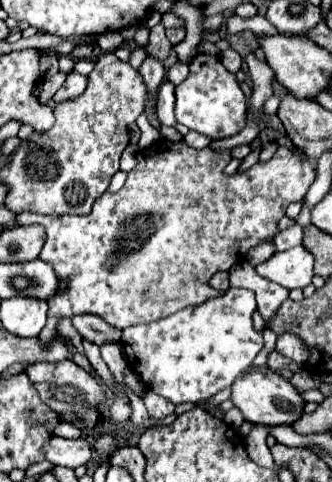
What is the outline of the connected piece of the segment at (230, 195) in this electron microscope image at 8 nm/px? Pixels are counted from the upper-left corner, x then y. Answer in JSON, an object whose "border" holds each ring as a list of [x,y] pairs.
{"border":[[[159,140],[137,152],[137,166],[127,174],[125,186],[117,194],[105,192],[95,202],[89,216],[19,214],[19,224],[39,224],[45,228],[47,238],[39,258],[57,268],[59,280],[69,280],[65,292],[55,292],[55,296],[47,300],[51,304],[49,324],[41,330],[41,338],[51,340],[57,332],[57,320],[77,312],[97,314],[107,324],[123,330],[133,324],[159,320],[161,316],[169,316],[181,308],[221,295],[222,291],[209,286],[209,278],[215,272],[229,270],[237,258],[247,256],[247,252],[261,242],[273,240],[287,206],[295,200],[303,200],[309,186],[315,182],[315,170],[307,158],[299,158],[299,154],[287,146],[279,146],[269,162],[257,162],[249,170],[233,176],[223,172],[229,162],[231,150],[195,150],[187,146],[185,140]]]}

